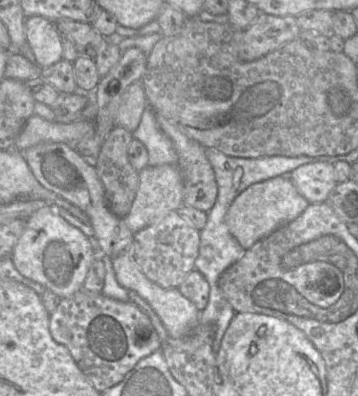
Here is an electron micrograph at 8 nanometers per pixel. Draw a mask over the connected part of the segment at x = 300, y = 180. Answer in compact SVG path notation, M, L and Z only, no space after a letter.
M327 162L302 165L289 174L296 190L310 203L324 203L337 185L334 166Z

